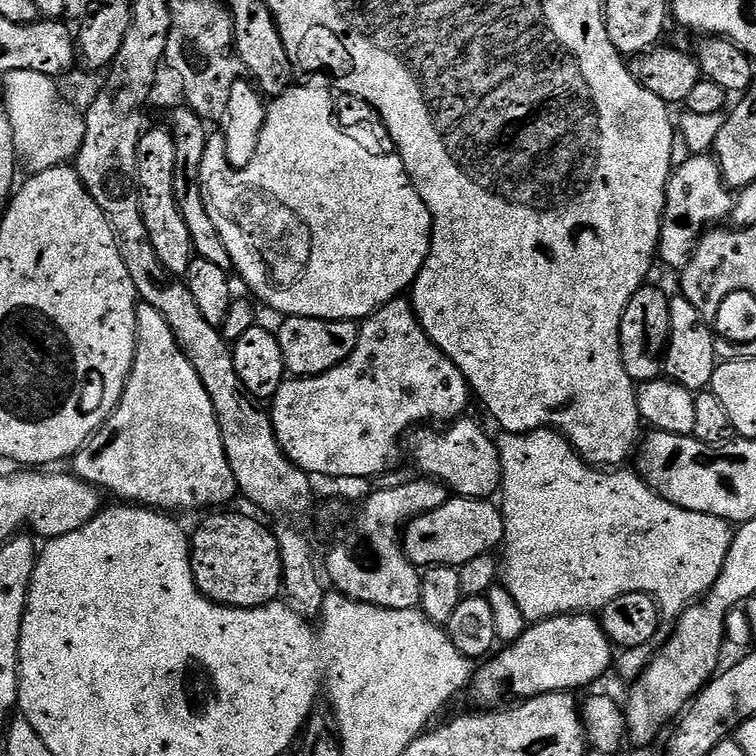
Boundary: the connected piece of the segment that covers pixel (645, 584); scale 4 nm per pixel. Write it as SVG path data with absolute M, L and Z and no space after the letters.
M540 428L536 432L504 432L498 440L502 474L500 490L498 493L498 507L504 513L504 542L502 553L502 584L508 587L508 596L516 603L516 608L525 616L525 621L535 622L545 620L551 616L565 615L564 600L584 600L588 592L645 592L656 599L661 613L665 617L679 617L685 608L697 603L707 596L708 591L718 582L718 574L722 574L722 566L726 562L726 554L732 545L734 528L731 523L717 516L702 514L694 510L686 510L682 506L674 506L674 502L666 502L653 488L641 480L635 471L605 470L600 466L587 464L579 454L572 449L572 444L567 436L561 436L559 431L551 428Z

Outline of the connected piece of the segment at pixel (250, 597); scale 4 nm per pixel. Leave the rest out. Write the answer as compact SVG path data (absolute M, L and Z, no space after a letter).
M228 510L207 516L210 517L190 538L192 573L200 592L229 608L260 608L273 603L283 591L281 552L275 531L250 516L230 514Z

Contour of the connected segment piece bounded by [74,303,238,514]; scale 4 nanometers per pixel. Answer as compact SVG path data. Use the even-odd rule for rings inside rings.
M141 303L136 309L136 357L124 387L120 404L112 416L104 423L92 439L74 457L75 475L93 484L101 493L117 496L117 501L131 502L153 510L163 510L168 514L192 512L195 508L216 510L228 506L238 496L234 470L230 470L228 455L222 442L218 418L202 386L202 378L186 358L174 338L174 330L154 310L154 306Z

